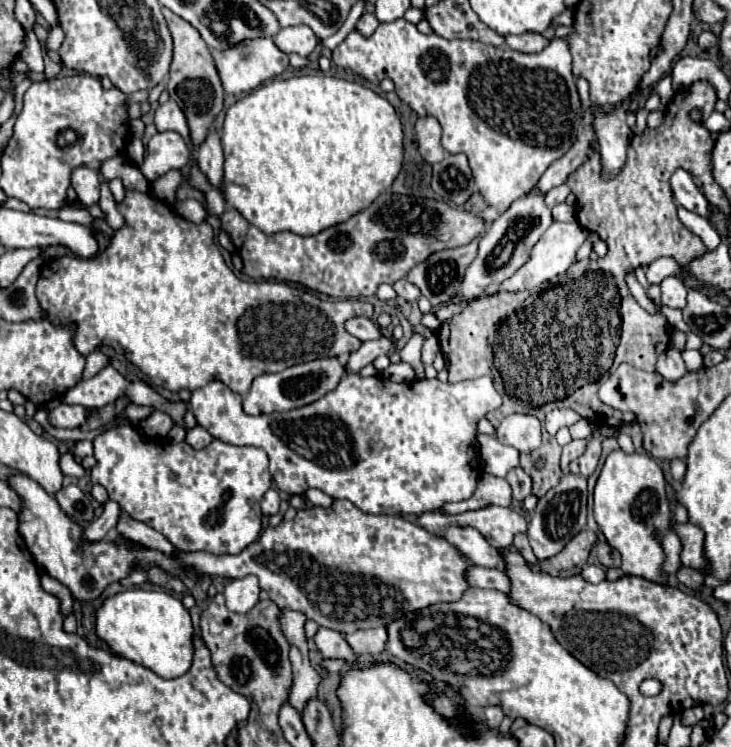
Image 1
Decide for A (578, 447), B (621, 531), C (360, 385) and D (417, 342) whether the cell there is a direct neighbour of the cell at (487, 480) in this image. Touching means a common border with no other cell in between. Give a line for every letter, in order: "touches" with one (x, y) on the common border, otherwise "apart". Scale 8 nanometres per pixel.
A: apart
B: apart
C: touches (465, 498)
D: apart

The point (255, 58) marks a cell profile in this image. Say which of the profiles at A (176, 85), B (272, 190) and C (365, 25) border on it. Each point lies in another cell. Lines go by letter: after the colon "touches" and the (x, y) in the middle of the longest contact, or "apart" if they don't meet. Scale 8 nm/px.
A: touches (218, 75)
B: touches (250, 91)
C: apart

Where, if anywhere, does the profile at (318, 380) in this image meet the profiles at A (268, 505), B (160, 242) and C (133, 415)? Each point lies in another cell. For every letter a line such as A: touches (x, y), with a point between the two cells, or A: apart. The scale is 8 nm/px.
A: apart
B: touches (290, 366)
C: apart

